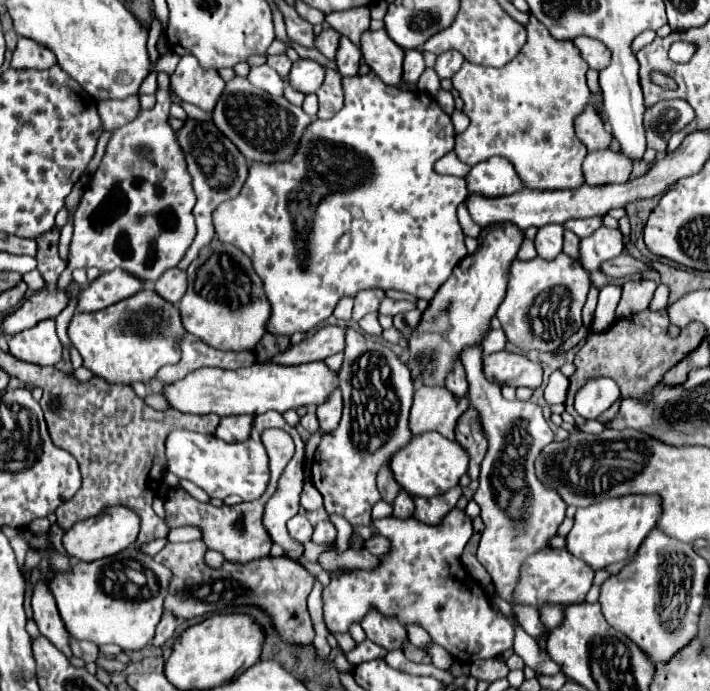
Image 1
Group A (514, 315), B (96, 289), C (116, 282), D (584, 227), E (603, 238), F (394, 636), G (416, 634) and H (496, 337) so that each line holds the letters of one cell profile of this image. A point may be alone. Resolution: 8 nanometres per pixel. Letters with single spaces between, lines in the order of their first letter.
A
B C
D
E
F
G
H

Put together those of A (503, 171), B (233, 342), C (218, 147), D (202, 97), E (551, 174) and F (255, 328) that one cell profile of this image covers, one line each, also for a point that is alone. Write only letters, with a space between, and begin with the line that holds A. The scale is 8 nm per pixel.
A
B F
C
D
E

